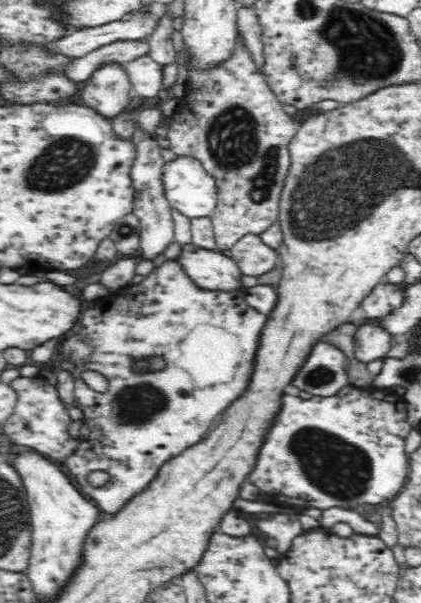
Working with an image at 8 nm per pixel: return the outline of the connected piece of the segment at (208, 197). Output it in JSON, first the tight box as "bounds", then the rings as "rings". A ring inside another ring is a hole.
{"bounds":[163,156,218,219],"rings":[[[177,156],[176,161],[165,163],[163,188],[171,209],[178,210],[180,214],[190,219],[213,215],[218,202],[214,178],[206,174],[206,171],[203,170],[202,165],[196,159]]]}

